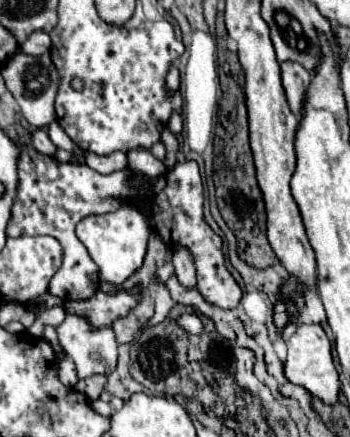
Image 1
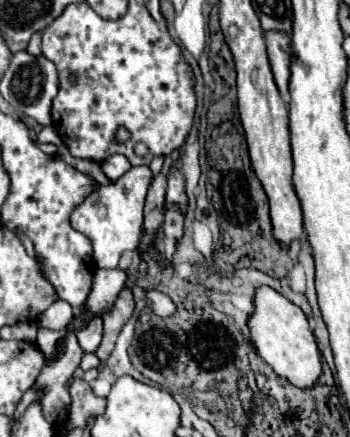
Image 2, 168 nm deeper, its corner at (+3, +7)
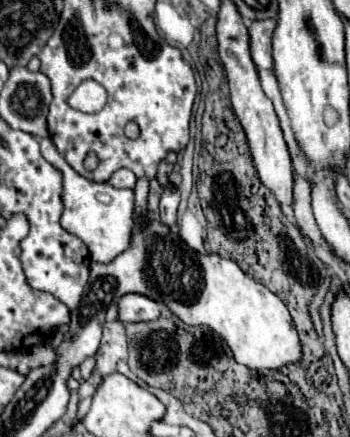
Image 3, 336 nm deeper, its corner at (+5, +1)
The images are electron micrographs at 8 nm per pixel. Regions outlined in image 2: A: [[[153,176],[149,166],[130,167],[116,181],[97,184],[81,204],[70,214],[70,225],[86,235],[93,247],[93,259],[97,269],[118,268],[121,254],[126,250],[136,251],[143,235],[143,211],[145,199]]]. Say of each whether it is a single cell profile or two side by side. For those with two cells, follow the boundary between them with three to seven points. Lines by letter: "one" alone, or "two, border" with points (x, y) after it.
A: one

